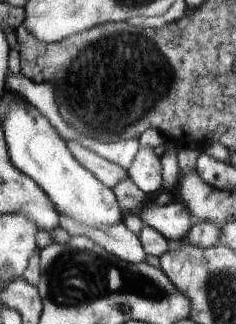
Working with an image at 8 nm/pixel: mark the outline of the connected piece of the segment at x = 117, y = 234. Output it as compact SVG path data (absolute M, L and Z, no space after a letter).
M59 212L59 225L70 236L86 236L119 260L133 264L145 262L146 254L141 241L124 225L123 221L108 227L97 228L78 223L72 216Z

